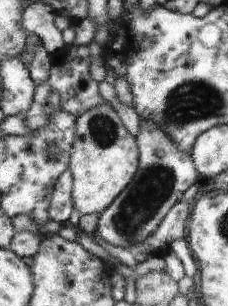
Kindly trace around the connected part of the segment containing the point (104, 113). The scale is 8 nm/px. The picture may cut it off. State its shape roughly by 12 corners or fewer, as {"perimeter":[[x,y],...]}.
{"perimeter":[[103,102],[76,117],[73,207],[103,213],[138,171],[138,147]]}

